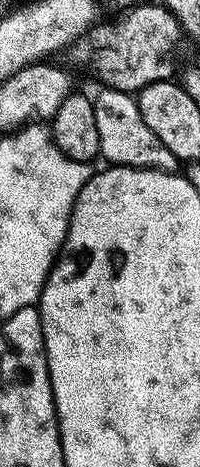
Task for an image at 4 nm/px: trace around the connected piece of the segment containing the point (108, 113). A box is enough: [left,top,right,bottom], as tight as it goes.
[93,88,183,174]

